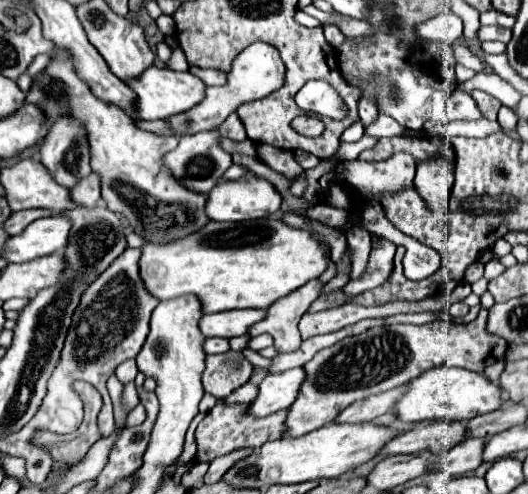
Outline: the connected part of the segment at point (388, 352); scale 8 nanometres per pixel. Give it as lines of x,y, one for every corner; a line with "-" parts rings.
482,309
478,313
478,317
468,323
468,325
452,325
446,321
434,321
428,325
386,325
386,327
374,327
368,329
360,335
354,337
344,337
342,341
334,343
332,347
326,347
322,351
318,351
306,365
306,381
300,389
298,399
292,403
292,407
288,409
288,417
286,417
286,435
290,437
302,437
314,429
324,427
326,423
332,423
338,413
348,407
354,401
360,401
368,395
380,393
380,391
388,391
392,387
398,387
414,377
418,377
420,373
434,369
438,365
448,365
449,367
462,367
468,371
476,371
482,373
486,365
504,359
504,353
508,349
508,343
498,337
498,335
490,335
486,331
486,317
488,311

